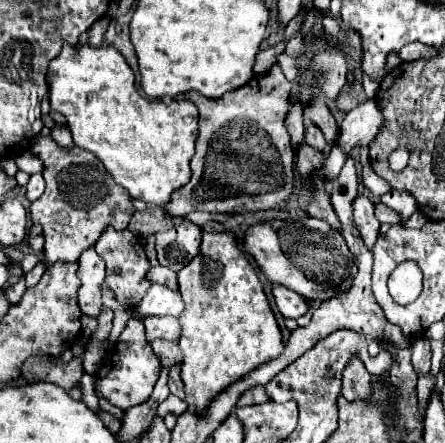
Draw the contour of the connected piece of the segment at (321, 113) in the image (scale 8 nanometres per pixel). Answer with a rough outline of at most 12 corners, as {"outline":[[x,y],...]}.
{"outline":[[324,100],[304,108],[304,124],[318,126],[334,146],[338,126]]}

